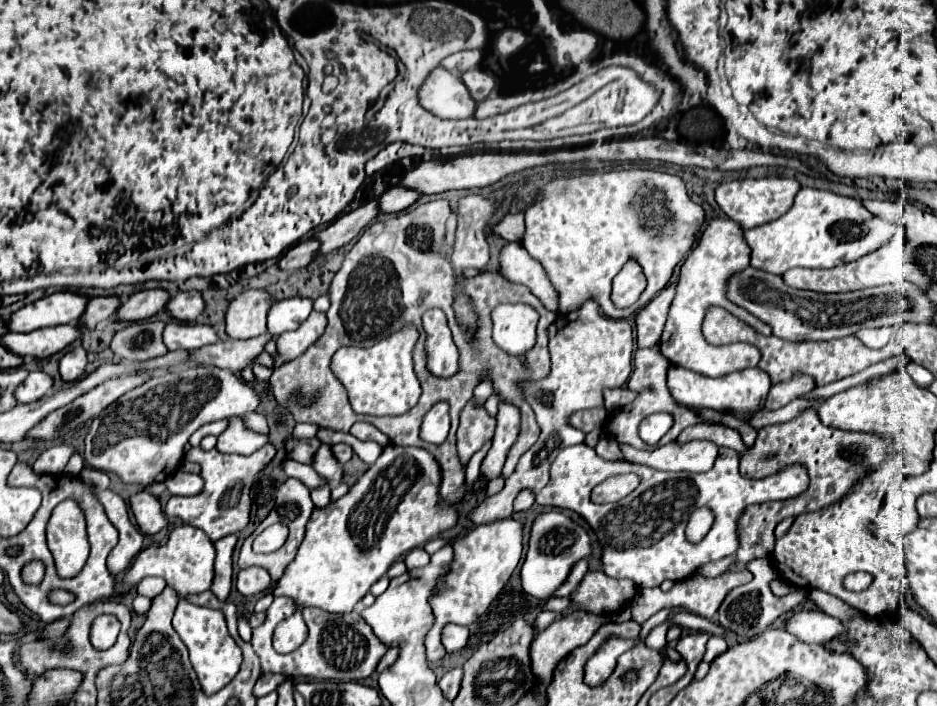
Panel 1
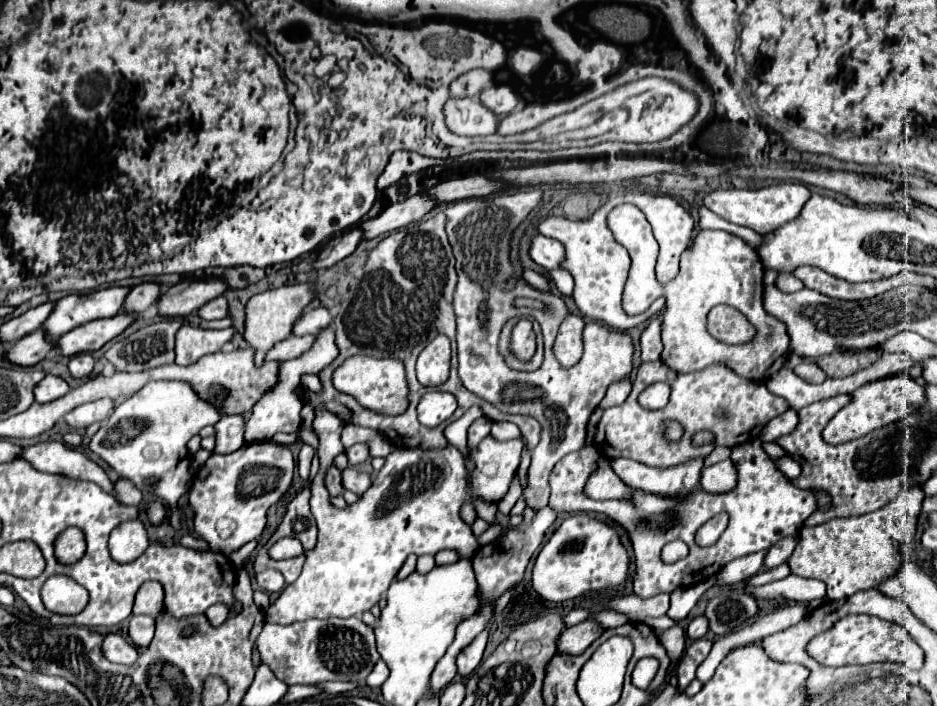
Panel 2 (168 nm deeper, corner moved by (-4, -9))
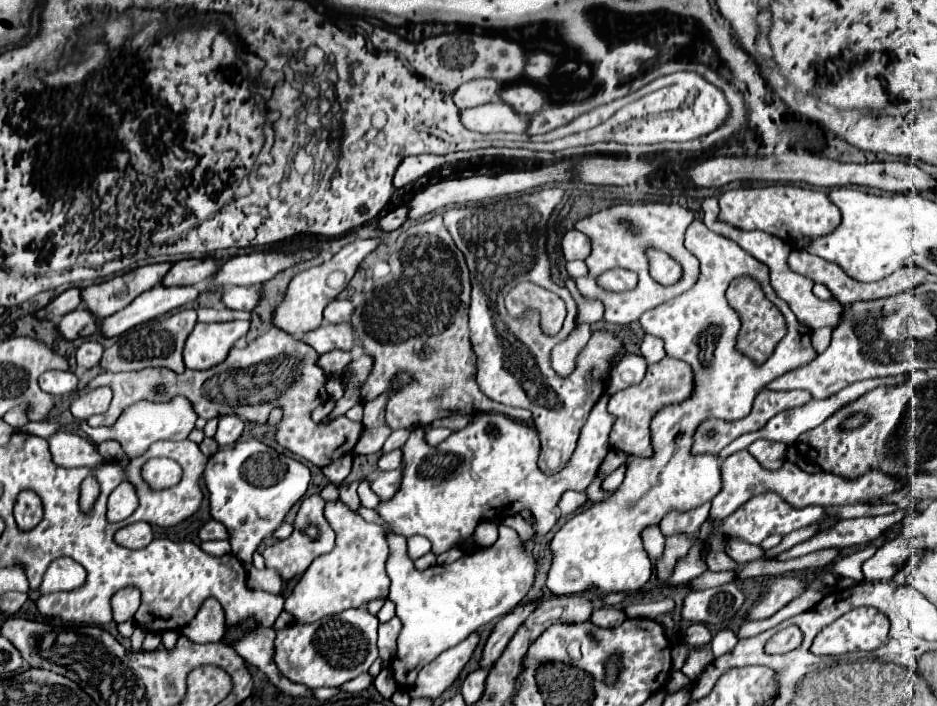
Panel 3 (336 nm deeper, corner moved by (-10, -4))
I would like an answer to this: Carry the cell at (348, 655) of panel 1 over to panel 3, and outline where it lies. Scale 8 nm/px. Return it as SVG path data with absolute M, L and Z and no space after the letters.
M365 607L347 609L309 625L295 623L275 637L275 665L291 683L303 683L309 689L341 687L357 675L369 671L377 653L377 617Z

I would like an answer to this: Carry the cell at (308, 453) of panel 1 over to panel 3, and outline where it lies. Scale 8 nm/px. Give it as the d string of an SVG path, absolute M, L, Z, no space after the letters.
M351 483L351 485L347 485L347 487L341 487L341 489L339 489L339 497L341 497L341 501L343 501L347 507L351 507L351 511L353 511L353 513L357 513L357 509L359 509L357 485L359 485L359 483Z

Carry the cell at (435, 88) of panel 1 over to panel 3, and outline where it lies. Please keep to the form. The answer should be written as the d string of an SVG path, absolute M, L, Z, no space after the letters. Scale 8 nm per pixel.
M503 101L485 103L483 107L463 109L463 125L477 133L525 133L529 127L529 117L519 115Z

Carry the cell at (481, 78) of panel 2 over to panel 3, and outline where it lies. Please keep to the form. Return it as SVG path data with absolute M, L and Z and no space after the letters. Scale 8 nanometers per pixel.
M475 79L469 83L463 83L455 93L453 93L453 103L459 109L469 109L477 105L485 105L497 99L499 95L499 83L495 79Z

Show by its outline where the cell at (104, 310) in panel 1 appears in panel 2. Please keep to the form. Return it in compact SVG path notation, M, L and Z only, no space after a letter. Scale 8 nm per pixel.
M153 282L133 286L129 290L129 296L125 296L123 308L129 314L141 314L141 312L145 312L149 306L153 306L159 300L159 294L161 294L161 286L153 284Z

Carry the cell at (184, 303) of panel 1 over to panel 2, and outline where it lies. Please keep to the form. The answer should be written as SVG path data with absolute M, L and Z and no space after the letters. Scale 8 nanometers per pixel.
M225 296L213 298L213 300L209 300L207 304L203 304L203 306L197 310L197 316L199 316L201 320L225 318L225 316L227 316L227 300L225 300Z

